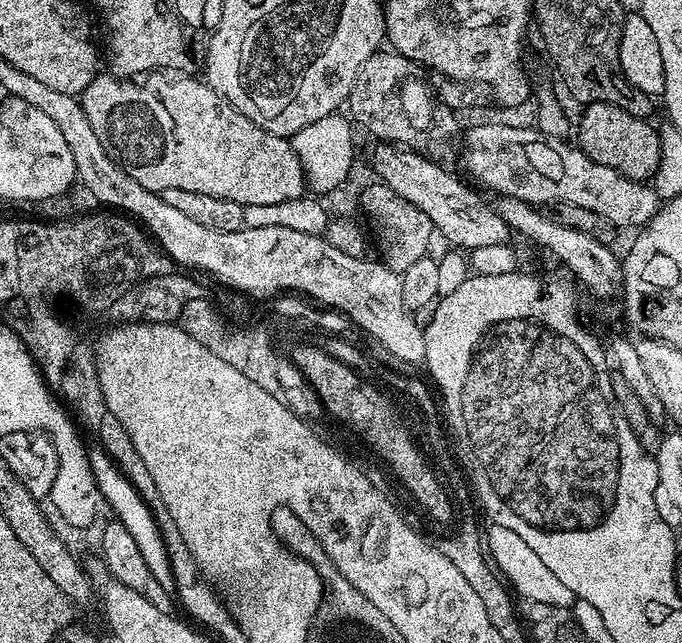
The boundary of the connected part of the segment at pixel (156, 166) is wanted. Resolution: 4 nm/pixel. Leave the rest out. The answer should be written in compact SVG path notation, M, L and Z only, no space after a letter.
M153 70L143 78L117 78L112 74L107 75L97 74L90 86L86 86L86 90L80 93L79 102L86 110L86 118L90 118L90 126L94 126L94 134L98 134L98 142L102 142L110 158L115 160L122 170L126 170L126 174L130 174L134 182L146 186L146 190L161 194L166 190L194 190L194 194L210 194L210 198L230 198L230 202L238 202L244 206L270 206L277 202L290 202L290 198L305 195L306 181L302 162L292 149L291 139L262 130L262 126L246 118L246 114L242 114L224 96L218 95L199 75L171 70Z

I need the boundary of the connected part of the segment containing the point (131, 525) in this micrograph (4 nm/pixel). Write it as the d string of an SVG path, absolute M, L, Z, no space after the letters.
M91 441L87 445L87 450L90 468L94 473L95 484L99 488L101 499L107 507L110 506L115 519L120 520L126 530L133 535L134 542L137 543L138 550L142 551L142 558L145 559L146 566L150 569L155 587L158 586L164 595L175 599L177 597L177 583L174 582L173 568L169 564L169 554L152 511L146 506L145 500L138 494L135 486L113 462L99 441Z

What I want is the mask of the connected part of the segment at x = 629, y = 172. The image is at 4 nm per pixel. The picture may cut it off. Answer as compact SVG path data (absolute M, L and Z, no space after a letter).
M599 98L593 99L592 103L583 109L583 112L584 141L582 141L582 147L585 154L594 158L594 162L602 162L602 166L610 166L614 170L618 170L618 174L631 180L648 182L655 177L660 162L660 134L655 127L651 128L651 123L648 120L638 118L634 114Z

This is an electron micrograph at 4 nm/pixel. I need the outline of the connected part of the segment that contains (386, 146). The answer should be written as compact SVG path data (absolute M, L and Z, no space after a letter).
M377 143L372 152L372 166L379 181L408 202L414 202L418 210L430 218L433 229L449 240L449 245L460 250L471 250L478 246L508 244L510 229L496 213L491 203L487 204L471 183L463 184L452 172L447 172L443 163L419 152L393 143Z

